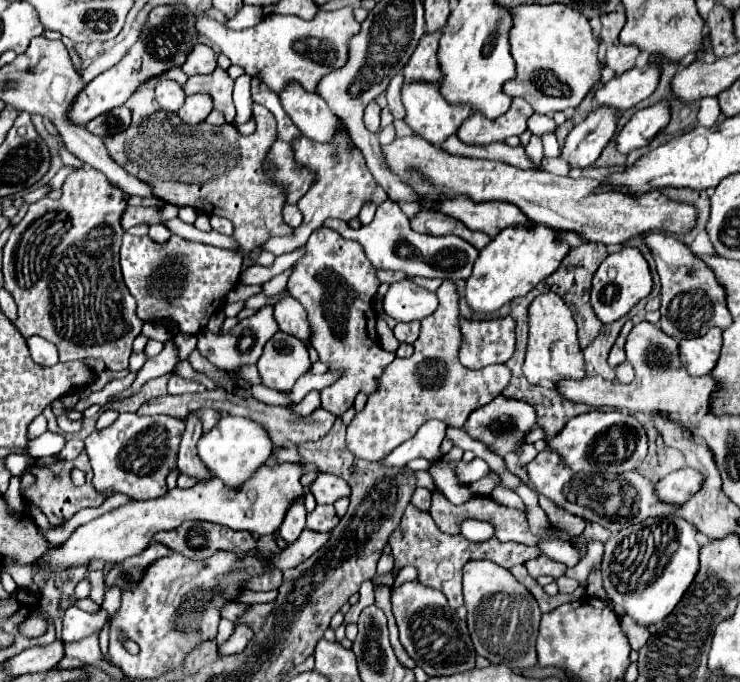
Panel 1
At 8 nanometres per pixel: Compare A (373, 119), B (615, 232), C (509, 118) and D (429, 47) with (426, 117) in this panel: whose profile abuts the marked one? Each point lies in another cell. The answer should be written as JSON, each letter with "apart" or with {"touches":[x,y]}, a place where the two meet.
{"A":"apart","B":{"touches":[426,139]},"C":{"touches":[463,121]},"D":{"touches":[421,80]}}

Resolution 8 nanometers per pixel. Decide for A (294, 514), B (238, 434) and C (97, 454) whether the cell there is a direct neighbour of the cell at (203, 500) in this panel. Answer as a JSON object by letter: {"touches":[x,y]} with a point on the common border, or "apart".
{"A":{"touches":[287,512]},"B":{"touches":[244,481]},"C":{"touches":[151,498]}}

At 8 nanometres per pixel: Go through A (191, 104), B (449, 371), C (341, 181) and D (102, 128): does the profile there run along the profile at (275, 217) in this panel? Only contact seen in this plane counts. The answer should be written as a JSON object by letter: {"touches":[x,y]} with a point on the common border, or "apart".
{"A":{"touches":[187,122]},"B":"apart","C":{"touches":[278,236]},"D":{"touches":[117,133]}}

